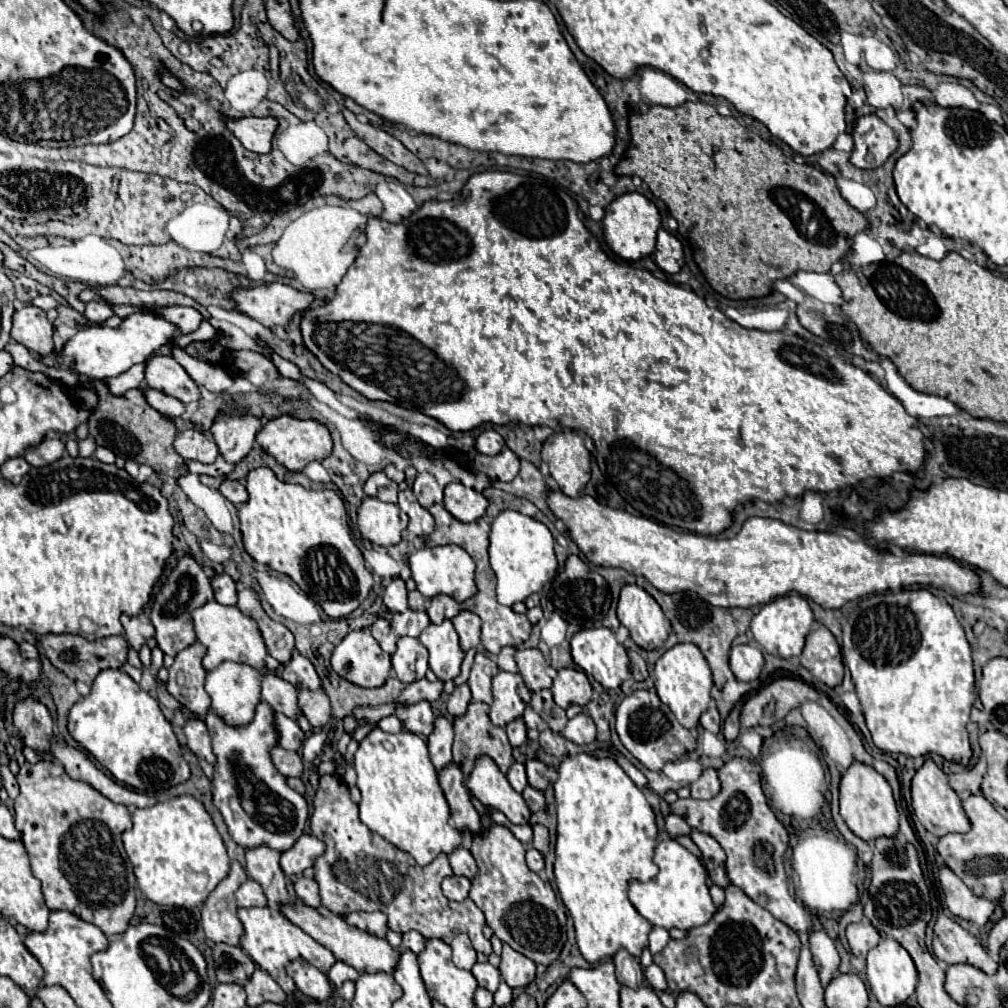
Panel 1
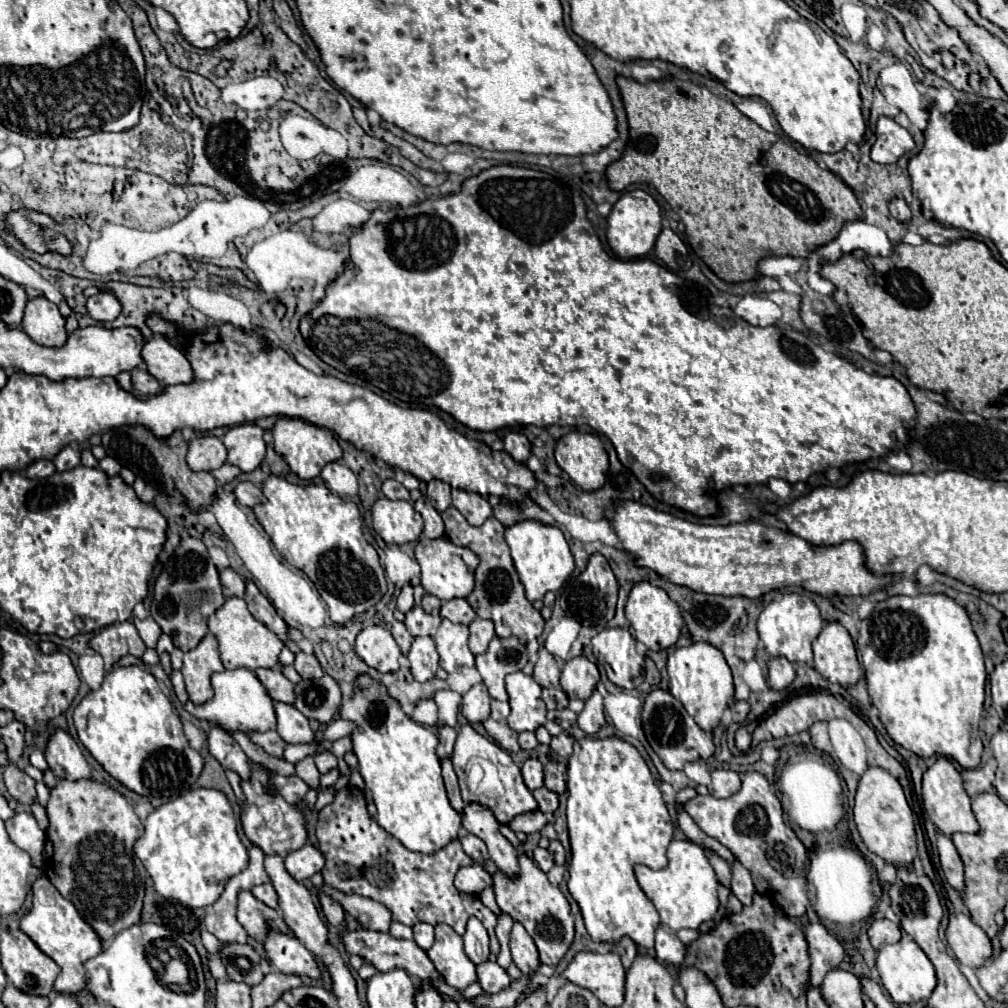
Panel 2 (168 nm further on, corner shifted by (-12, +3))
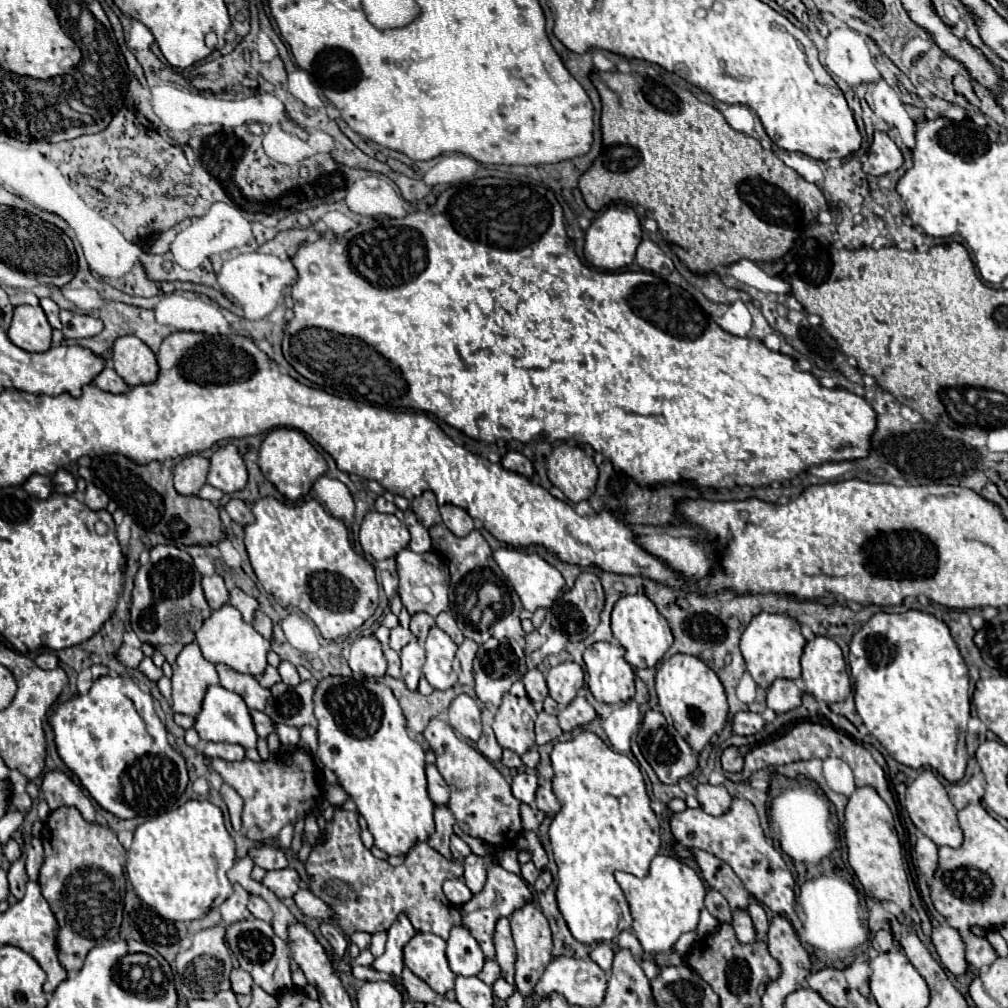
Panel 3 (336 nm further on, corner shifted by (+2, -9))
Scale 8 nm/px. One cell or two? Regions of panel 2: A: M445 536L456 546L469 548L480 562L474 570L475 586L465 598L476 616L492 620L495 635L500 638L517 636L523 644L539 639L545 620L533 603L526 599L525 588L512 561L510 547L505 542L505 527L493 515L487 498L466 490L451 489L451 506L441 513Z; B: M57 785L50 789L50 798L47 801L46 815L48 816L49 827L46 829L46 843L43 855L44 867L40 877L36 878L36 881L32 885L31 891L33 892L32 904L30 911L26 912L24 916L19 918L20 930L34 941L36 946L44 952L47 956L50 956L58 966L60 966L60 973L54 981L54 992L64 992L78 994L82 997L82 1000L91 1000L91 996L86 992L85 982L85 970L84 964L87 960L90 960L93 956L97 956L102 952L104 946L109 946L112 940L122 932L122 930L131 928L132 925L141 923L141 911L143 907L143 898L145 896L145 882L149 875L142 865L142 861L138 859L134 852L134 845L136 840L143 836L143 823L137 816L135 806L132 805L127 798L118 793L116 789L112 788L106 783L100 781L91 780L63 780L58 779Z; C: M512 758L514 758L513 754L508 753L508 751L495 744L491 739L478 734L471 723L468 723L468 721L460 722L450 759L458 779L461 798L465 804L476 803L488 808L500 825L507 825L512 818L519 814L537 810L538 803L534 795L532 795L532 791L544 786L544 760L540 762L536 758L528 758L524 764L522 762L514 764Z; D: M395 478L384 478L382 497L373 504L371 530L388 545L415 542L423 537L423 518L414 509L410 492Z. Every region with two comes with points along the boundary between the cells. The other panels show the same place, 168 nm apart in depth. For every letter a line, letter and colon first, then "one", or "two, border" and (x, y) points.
A: two, border (451, 505), (471, 525), (480, 525), (490, 515), (493, 515)
B: two, border (42, 871), (52, 885), (73, 905), (79, 915), (93, 929), (103, 946)
C: two, border (520, 764), (522, 779), (531, 791)
D: two, border (382, 496), (389, 499), (405, 499), (410, 501)

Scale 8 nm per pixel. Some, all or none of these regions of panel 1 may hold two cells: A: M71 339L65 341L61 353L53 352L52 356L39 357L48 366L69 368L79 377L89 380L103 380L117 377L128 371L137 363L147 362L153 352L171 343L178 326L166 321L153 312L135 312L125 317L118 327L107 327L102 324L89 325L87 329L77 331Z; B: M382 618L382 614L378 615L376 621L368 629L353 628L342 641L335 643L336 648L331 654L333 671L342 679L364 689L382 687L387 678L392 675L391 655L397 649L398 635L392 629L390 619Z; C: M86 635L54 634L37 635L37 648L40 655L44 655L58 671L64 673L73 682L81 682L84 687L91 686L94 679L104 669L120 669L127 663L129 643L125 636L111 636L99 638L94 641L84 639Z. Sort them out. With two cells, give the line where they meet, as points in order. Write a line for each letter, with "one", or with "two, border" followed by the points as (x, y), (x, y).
A: one
B: two, border (368, 628), (371, 636), (390, 656)
C: one

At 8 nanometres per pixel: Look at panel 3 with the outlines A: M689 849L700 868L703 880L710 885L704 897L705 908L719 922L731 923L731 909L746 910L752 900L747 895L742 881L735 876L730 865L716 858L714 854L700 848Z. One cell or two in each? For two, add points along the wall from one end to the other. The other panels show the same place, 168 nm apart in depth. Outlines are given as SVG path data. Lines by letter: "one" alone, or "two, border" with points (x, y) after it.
A: two, border (710, 887), (715, 888), (731, 908)

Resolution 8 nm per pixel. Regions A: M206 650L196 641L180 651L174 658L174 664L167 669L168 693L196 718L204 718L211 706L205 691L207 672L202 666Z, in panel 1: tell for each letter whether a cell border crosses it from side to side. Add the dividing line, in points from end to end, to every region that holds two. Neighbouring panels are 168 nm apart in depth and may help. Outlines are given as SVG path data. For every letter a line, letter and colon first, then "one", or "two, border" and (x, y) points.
A: one

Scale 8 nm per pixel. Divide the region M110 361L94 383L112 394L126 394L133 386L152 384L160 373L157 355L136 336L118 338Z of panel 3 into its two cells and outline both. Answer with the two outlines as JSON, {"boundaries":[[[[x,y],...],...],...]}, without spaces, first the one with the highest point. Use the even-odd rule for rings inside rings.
{"boundaries":[[[[136,336],[118,338],[114,342],[110,361],[130,387],[152,384],[160,373],[157,355]]],[[[112,363],[106,365],[106,368],[98,374],[94,383],[101,390],[112,392],[112,394],[126,394],[131,390],[131,387],[114,370]]]]}

